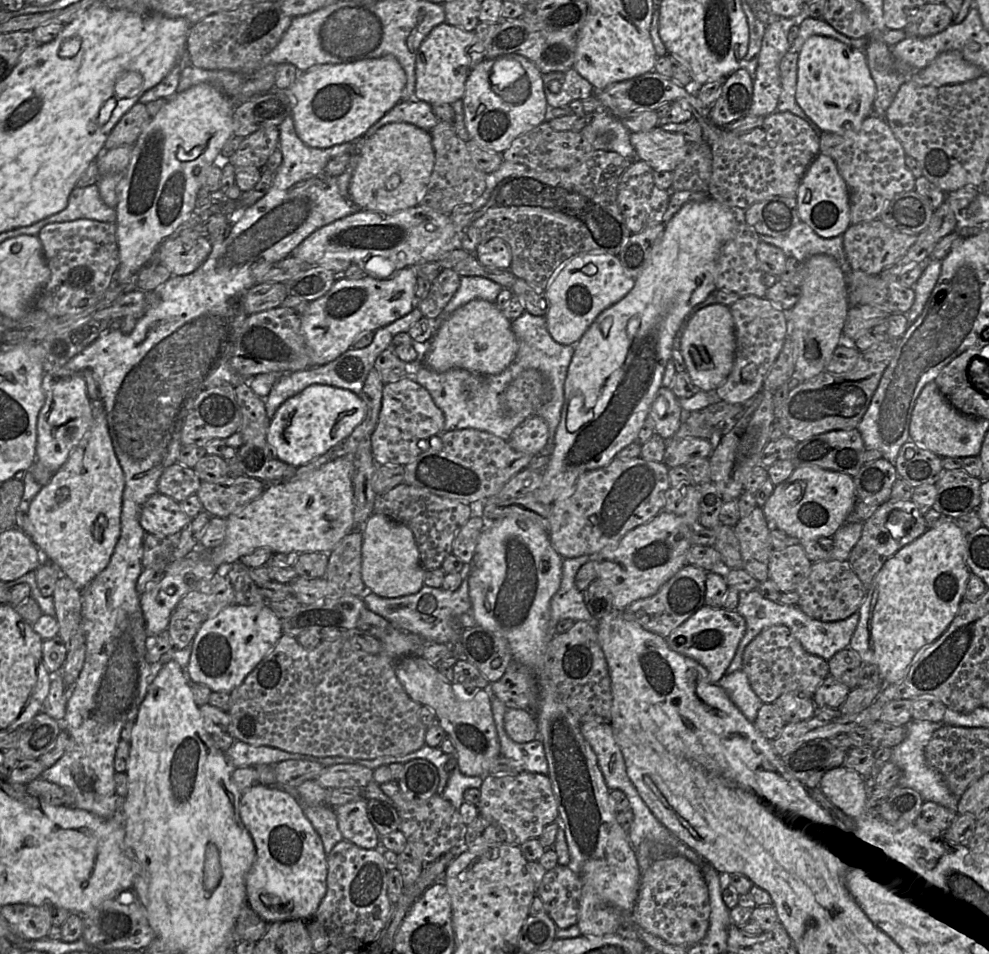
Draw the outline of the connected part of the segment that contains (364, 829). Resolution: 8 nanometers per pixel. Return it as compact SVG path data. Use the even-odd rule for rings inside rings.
M365 798L332 807L345 840L365 849L381 846L381 836L369 819Z

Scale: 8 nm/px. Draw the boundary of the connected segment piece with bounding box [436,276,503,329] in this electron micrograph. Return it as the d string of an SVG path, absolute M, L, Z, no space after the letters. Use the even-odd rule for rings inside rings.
M462 276L458 290L444 307L441 315L436 318L438 320L436 329L443 319L471 300L482 299L495 303L502 288L500 284L485 277Z

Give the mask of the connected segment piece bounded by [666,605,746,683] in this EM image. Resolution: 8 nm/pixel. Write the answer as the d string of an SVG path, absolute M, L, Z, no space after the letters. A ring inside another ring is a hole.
M704 605L666 638L668 646L678 654L691 658L704 666L712 683L726 673L746 630L745 619L736 610Z

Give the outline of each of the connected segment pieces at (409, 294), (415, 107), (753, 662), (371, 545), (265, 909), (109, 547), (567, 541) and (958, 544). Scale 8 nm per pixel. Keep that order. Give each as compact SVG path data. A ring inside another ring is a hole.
M405 267L385 279L364 275L358 280L345 277L336 280L325 295L309 302L301 315L311 365L331 362L350 349L363 334L374 332L409 313L416 306L416 281L417 276L411 267Z
M411 99L400 101L367 131L375 133L373 131L376 129L379 130L387 124L396 122L413 124L429 132L439 122L439 119L430 104L418 99Z
M785 625L765 628L752 639L743 652L741 669L756 695L765 703L773 703L788 692L813 697L820 683L829 675L828 661L808 653Z
M372 513L362 528L362 537L361 575L366 591L381 597L395 598L415 594L422 588L426 570L421 565L419 550L410 528L383 514Z
M256 783L242 792L239 813L256 849L255 861L245 878L248 905L268 924L286 920L309 920L326 894L328 866L322 840L306 817L303 807L286 791Z
M100 399L91 401L91 412L92 424L89 431L81 440L79 445L70 453L67 461L56 472L53 473L49 482L44 485L36 494L36 496L32 499L29 505L29 509L26 513L28 518L28 536L31 541L39 550L42 551L47 560L59 567L62 575L67 576L73 581L75 586L80 591L82 591L93 580L93 578L95 578L102 570L104 570L104 568L108 565L110 561L111 555L120 536L120 514L122 507L122 495L124 490L123 471L113 450L111 438L109 436L109 431L107 427L104 406Z
M616 457L605 467L585 472L569 490L560 492L551 503L549 538L554 549L563 559L595 555L615 544L632 529L650 521L664 509L666 494L671 487L668 470L663 462L640 457L631 460Z
M941 516L935 527L927 529L888 558L874 577L859 608L860 618L849 648L859 655L863 664L878 667L883 684L901 680L918 653L943 634L959 610L971 571L966 563L968 534L954 523L954 519Z

